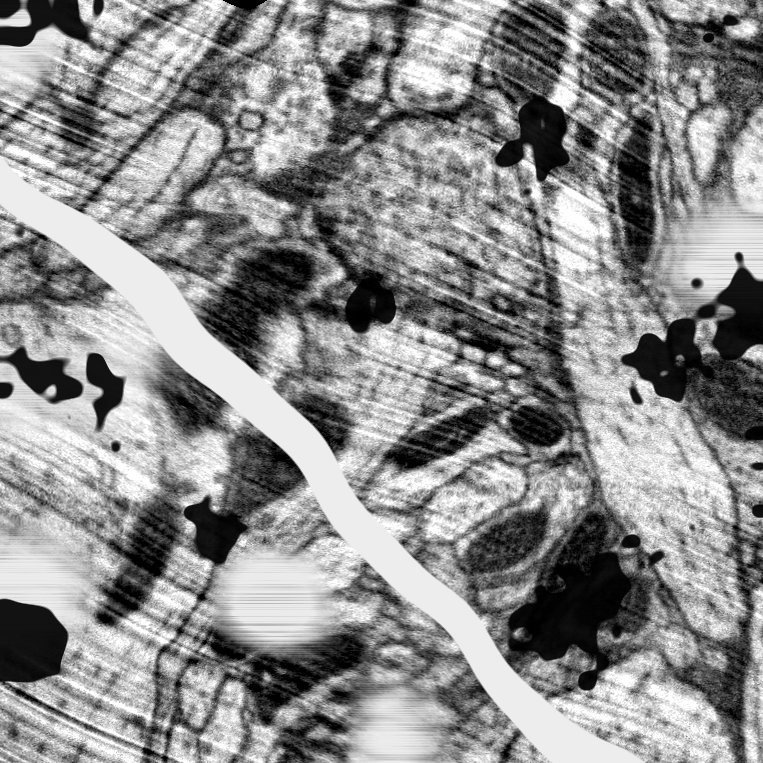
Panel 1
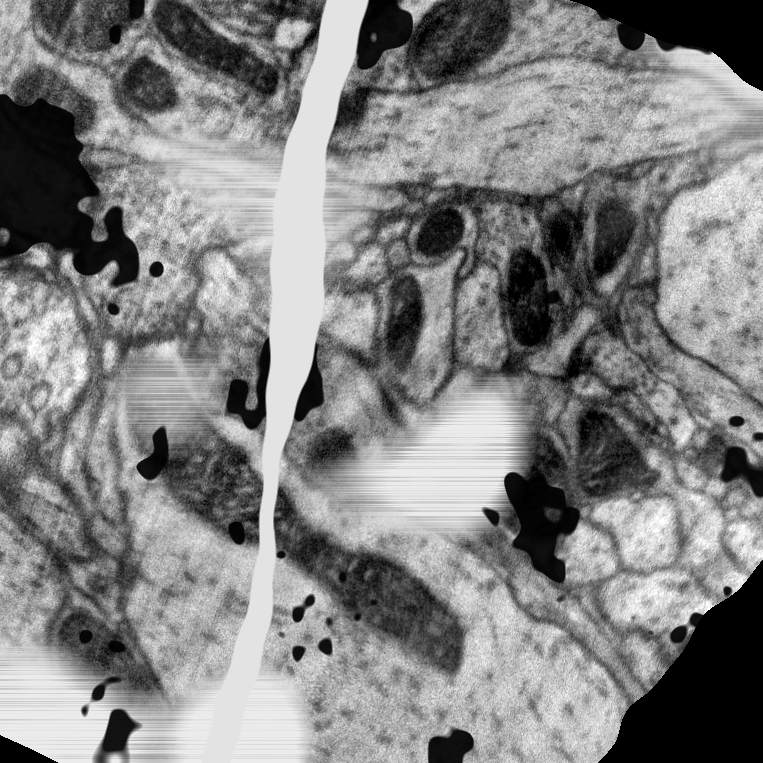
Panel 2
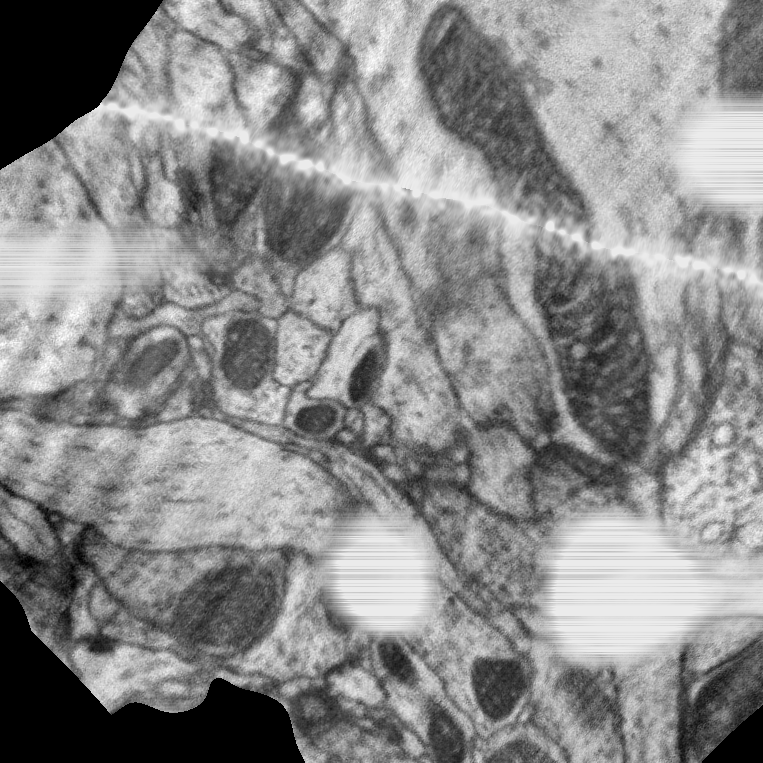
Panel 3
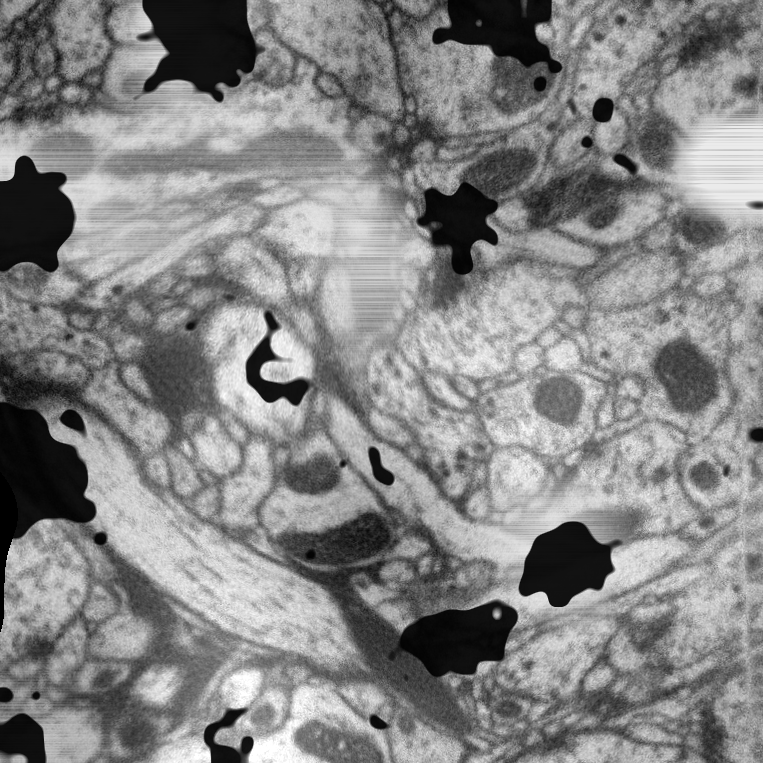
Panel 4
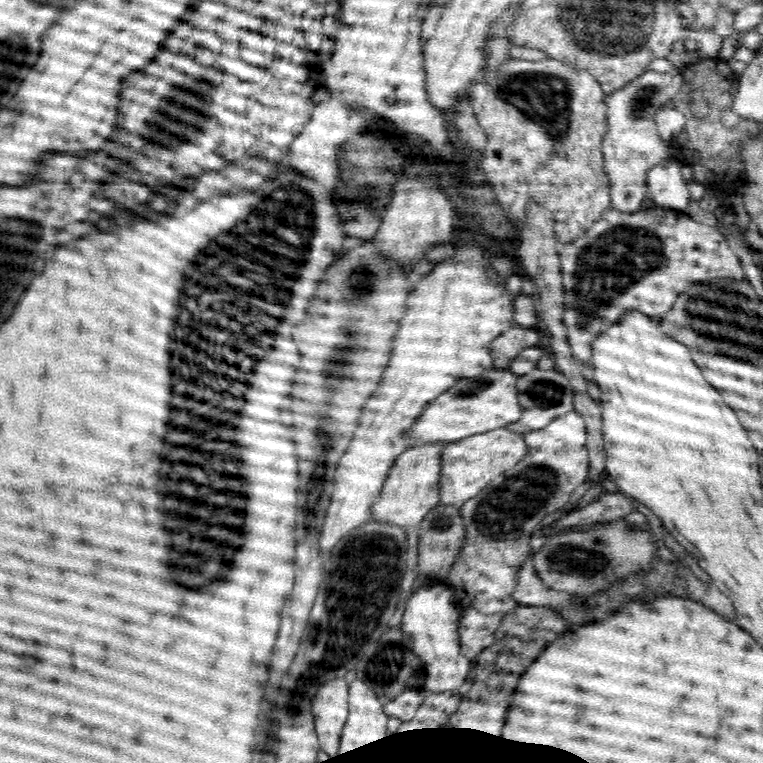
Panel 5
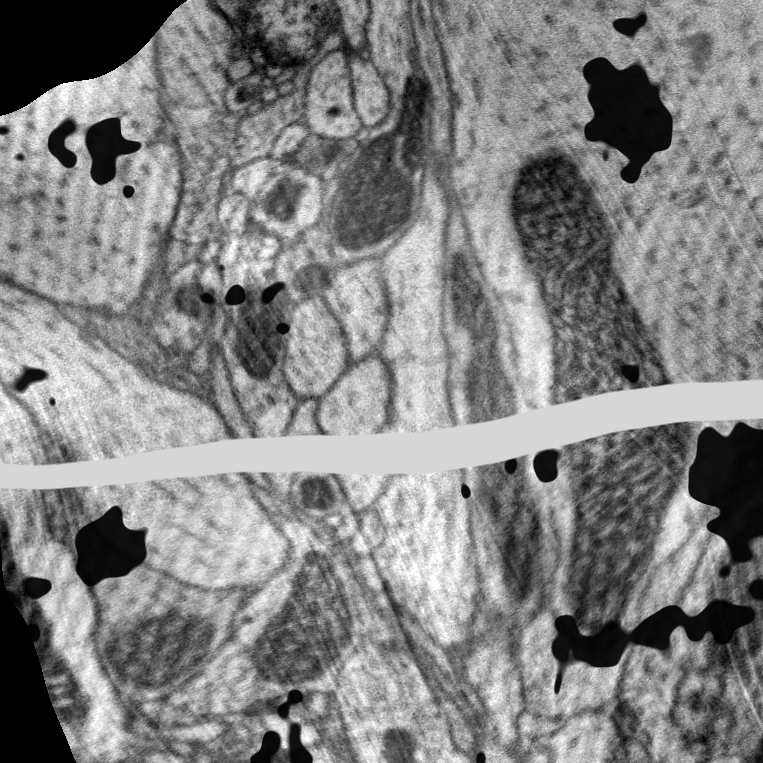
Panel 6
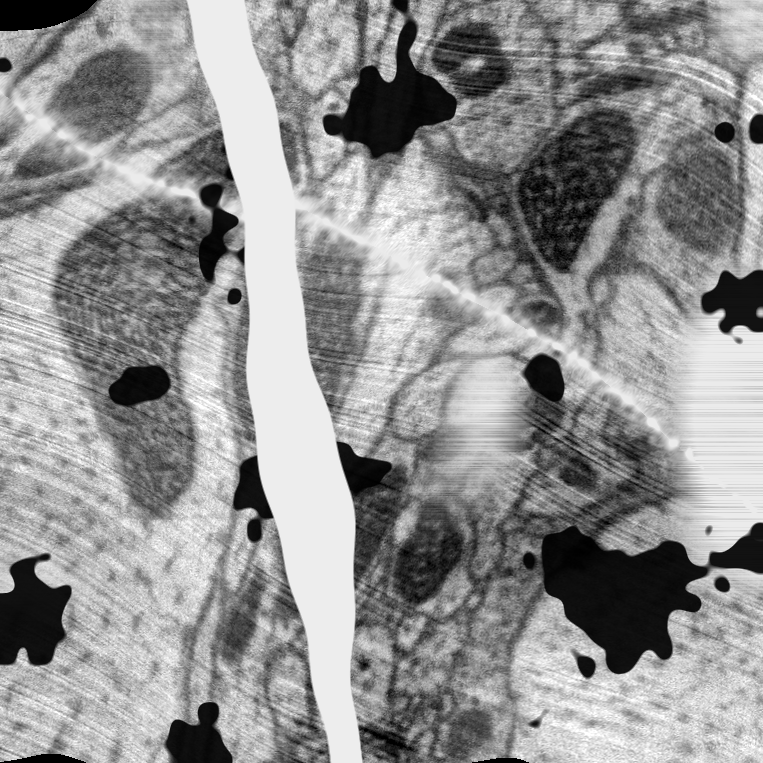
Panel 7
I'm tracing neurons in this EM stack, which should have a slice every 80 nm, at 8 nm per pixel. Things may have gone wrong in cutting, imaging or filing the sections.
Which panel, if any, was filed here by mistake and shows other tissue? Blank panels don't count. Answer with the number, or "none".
4

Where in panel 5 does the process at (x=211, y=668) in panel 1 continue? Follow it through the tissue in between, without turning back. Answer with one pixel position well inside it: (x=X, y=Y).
(x=330, y=709)

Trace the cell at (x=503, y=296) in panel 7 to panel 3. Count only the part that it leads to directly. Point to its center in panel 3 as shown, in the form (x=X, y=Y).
(x=346, y=379)

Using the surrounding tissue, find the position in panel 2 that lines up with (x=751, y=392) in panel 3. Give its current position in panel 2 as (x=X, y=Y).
(x=35, y=468)

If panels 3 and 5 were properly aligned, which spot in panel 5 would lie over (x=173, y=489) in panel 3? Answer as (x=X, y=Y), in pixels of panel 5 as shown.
(x=688, y=445)

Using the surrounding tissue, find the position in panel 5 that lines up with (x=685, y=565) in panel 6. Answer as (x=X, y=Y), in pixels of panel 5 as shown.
(x=231, y=163)

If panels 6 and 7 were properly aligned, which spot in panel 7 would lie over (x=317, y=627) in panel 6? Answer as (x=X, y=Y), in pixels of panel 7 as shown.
(x=565, y=174)

